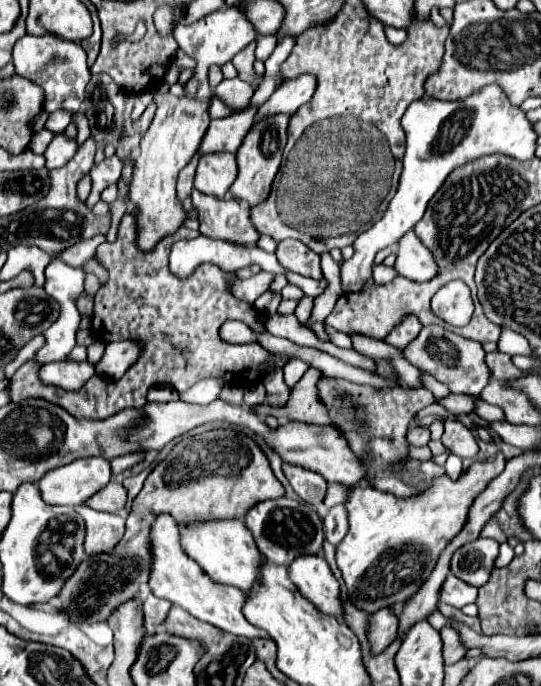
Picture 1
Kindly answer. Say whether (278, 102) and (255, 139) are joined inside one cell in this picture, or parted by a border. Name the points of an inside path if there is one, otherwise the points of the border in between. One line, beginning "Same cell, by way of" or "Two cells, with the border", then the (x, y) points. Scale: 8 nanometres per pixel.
Two cells, with the border (252, 126), (258, 125), (261, 121), (265, 121), (266, 118), (277, 117), (277, 115), (280, 114), (291, 115)

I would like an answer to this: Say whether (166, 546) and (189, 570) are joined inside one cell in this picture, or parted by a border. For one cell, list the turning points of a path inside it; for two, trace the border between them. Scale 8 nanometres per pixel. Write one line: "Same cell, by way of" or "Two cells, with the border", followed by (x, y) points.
Same cell, by way of (176, 559)

